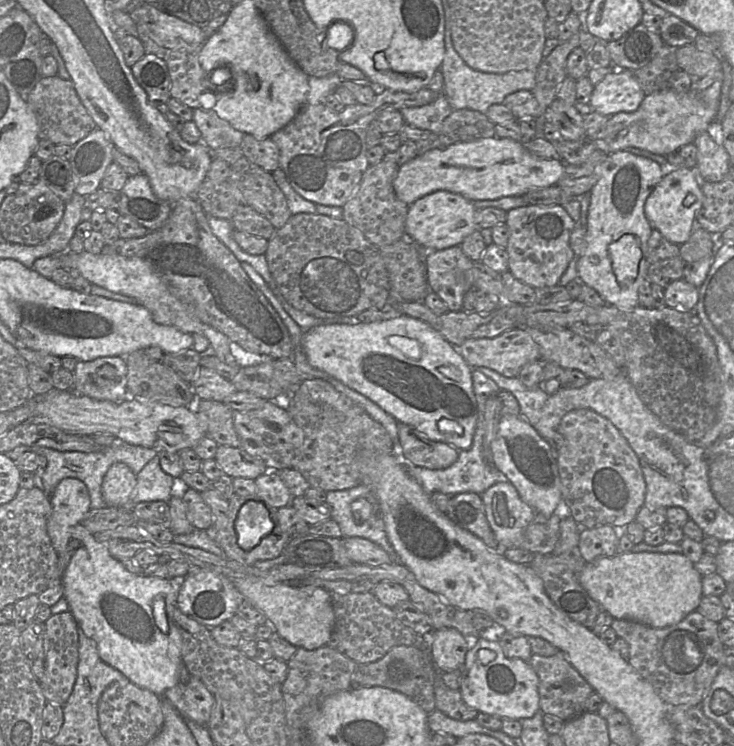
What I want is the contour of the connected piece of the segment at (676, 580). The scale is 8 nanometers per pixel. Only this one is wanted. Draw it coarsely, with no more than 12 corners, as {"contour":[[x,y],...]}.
{"contour":[[682,553],[585,563],[578,581],[614,619],[664,628],[695,611]]}

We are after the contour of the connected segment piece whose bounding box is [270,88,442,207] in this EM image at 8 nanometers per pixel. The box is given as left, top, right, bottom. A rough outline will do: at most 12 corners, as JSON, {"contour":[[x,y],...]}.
{"contour":[[385,89],[336,112],[305,104],[270,138],[293,189],[343,207],[385,110],[440,94]]}

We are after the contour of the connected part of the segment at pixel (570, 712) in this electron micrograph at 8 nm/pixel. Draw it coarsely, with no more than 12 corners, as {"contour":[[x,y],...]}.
{"contour":[[562,652],[532,654],[543,714],[567,721],[594,690]]}

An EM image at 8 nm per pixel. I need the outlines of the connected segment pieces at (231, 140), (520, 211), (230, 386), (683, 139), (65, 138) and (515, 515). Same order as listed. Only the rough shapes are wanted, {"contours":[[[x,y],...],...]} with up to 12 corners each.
{"contours":[[[192,109],[211,151],[237,148],[244,133],[214,109]],[[562,205],[507,212],[508,270],[559,286],[577,223]],[[206,367],[190,384],[200,400],[222,402],[237,391],[232,381]],[[691,92],[646,95],[608,118],[598,149],[667,156],[692,143],[713,111]],[[71,80],[27,97],[39,139],[74,146],[97,128]],[[509,481],[480,496],[499,546],[517,548],[536,512]]]}

